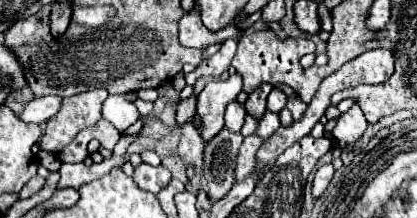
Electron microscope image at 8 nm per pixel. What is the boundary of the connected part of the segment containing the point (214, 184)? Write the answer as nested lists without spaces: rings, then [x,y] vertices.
[[[222,129],[206,147],[206,165],[202,173],[202,187],[210,199],[224,197],[234,185],[234,165],[236,155],[242,145],[242,135]]]

